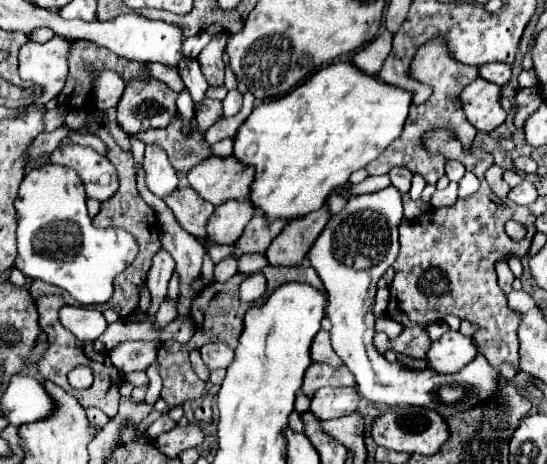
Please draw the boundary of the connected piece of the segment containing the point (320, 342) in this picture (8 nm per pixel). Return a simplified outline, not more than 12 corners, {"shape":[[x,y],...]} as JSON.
{"shape":[[319,330],[309,356],[339,368],[343,360],[331,348],[329,332]]}

